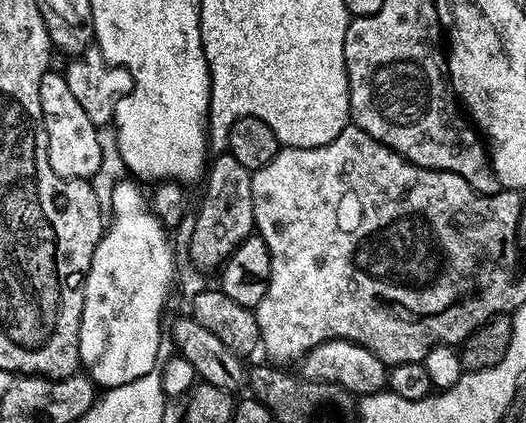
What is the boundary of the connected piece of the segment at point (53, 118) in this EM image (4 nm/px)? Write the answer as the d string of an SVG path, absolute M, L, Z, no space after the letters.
M49 72L40 77L38 84L38 100L42 104L42 116L46 128L46 140L48 141L48 155L50 156L50 168L63 178L95 179L100 165L104 162L104 150L100 147L98 128L82 112L82 104L74 100L70 92L70 84L63 73Z

